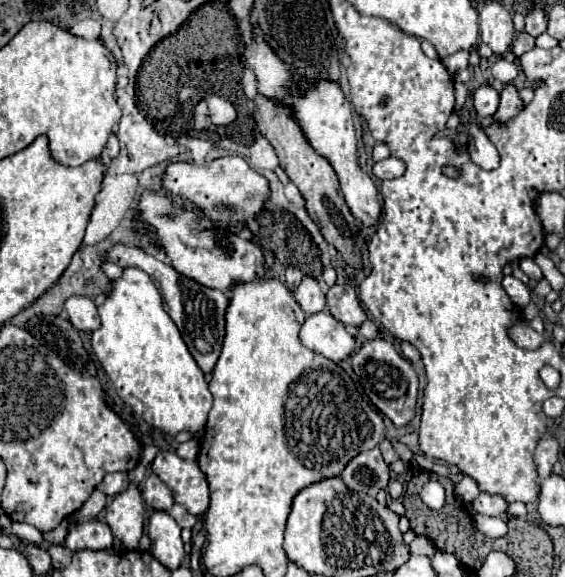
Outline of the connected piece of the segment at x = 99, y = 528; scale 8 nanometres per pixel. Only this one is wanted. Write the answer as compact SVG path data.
M79 521L69 529L69 535L65 537L65 547L71 551L81 549L109 549L113 545L113 535L107 523L101 521Z

